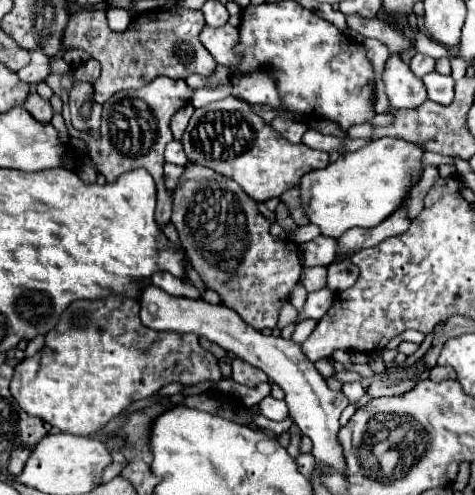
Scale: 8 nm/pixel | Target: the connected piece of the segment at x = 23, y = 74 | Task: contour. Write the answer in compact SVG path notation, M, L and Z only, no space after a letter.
M30 51L31 55L30 63L27 67L23 67L17 75L25 81L25 83L31 83L31 85L37 85L45 81L47 75L49 75L49 57L41 53L41 51Z

